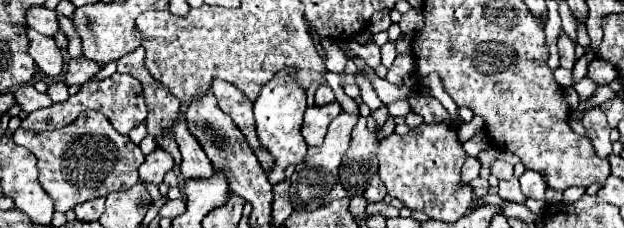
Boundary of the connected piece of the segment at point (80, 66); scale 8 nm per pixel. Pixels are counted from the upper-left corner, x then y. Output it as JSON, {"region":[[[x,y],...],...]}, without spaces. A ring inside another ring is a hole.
{"region":[[[81,56],[79,60],[69,60],[69,68],[67,68],[63,80],[65,80],[67,86],[73,86],[73,84],[81,86],[81,84],[85,84],[87,80],[91,80],[93,74],[97,74],[99,70],[101,70],[101,66],[99,66],[97,62],[87,60],[87,58]]]}

